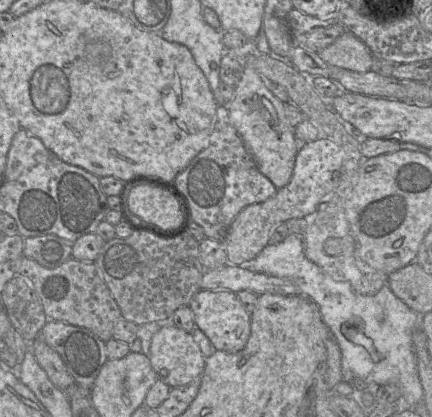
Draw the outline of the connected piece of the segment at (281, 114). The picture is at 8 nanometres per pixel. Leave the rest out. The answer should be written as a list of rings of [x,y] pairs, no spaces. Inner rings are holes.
[[[245,66],[241,78],[234,88],[234,95],[227,104],[227,110],[230,122],[238,132],[246,149],[257,164],[258,170],[266,176],[271,183],[280,189],[284,187],[291,179],[295,158],[299,149],[294,128],[288,123],[285,114],[285,103],[278,100],[264,85],[263,76],[260,75],[253,67]]]

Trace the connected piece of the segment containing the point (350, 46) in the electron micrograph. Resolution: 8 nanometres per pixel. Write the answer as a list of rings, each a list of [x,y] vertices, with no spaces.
[[[345,32],[319,57],[331,67],[366,73],[376,67],[376,59],[367,46],[350,32]]]

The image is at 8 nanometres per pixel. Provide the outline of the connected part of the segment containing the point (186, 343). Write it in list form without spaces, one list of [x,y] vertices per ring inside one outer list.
[[[169,323],[152,337],[149,360],[158,379],[174,388],[201,378],[206,358],[192,333]]]

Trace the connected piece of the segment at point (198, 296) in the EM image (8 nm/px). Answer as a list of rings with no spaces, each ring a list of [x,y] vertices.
[[[200,289],[191,298],[189,307],[194,314],[195,326],[207,336],[215,350],[236,353],[246,346],[251,332],[250,314],[236,293],[229,290]]]

